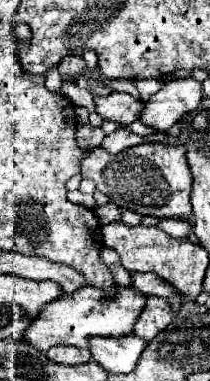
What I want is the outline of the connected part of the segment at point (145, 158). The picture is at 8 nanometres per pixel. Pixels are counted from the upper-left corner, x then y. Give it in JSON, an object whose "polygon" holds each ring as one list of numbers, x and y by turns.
{"polygon":[[140,143,118,155,110,155,100,147,84,151,82,177,92,179,96,189,106,193,120,209,130,209,140,215,152,217,190,217,190,193,192,173,186,161,186,147,164,145,164,143]]}

